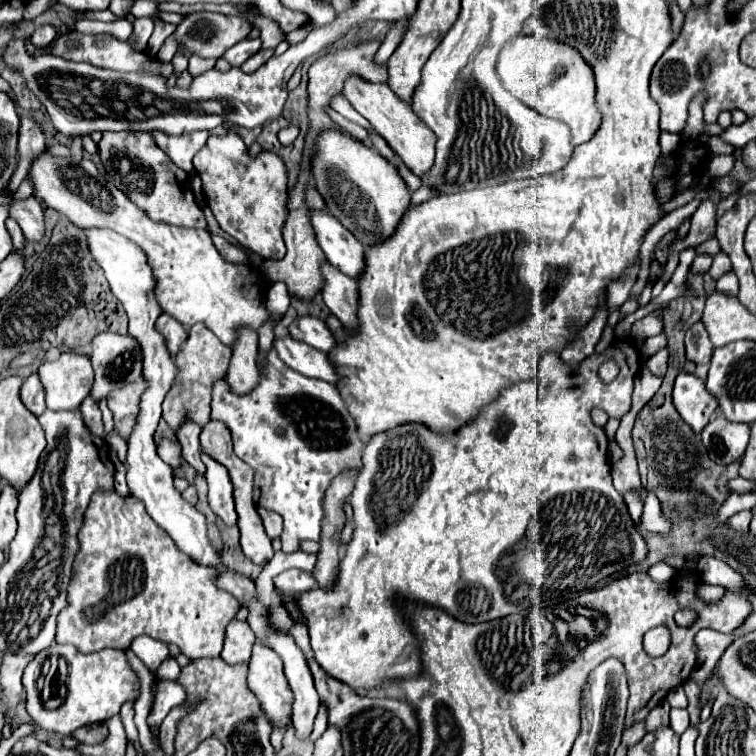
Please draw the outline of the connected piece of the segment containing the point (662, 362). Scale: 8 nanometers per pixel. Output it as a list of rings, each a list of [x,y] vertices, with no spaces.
[[[662,350],[662,352],[649,357],[644,363],[644,367],[656,376],[664,377],[666,374],[666,360],[668,360],[668,352]]]

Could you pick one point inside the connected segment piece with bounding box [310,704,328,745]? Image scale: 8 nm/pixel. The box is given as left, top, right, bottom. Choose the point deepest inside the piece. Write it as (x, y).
(321, 722)

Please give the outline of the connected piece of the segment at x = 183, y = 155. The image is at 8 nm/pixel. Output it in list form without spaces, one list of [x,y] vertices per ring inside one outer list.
[[[158,130],[158,132],[150,132],[150,136],[168,154],[168,158],[174,160],[176,166],[180,166],[186,172],[192,172],[192,158],[206,144],[208,132],[194,132],[194,134],[170,136],[170,134],[162,134]]]

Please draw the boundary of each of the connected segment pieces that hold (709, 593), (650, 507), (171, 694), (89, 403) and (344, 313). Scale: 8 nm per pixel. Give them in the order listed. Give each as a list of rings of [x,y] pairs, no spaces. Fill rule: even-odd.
[[[702,580],[702,582],[698,582],[696,596],[698,596],[702,602],[706,602],[706,604],[722,600],[722,598],[724,598],[724,594],[726,594],[726,588],[724,588],[724,586],[712,586],[712,584],[704,582],[704,580]]]
[[[649,491],[644,501],[642,522],[637,526],[639,532],[659,532],[668,533],[671,530],[671,524],[668,522],[661,513],[660,503],[656,494]]]
[[[160,680],[157,686],[155,701],[147,718],[149,727],[160,727],[170,710],[182,704],[186,699],[186,692],[177,681]]]
[[[88,396],[88,398],[86,398],[82,404],[80,404],[80,412],[82,412],[84,423],[92,434],[97,437],[102,437],[104,435],[102,414],[98,404],[94,402],[90,396]]]
[[[322,262],[322,278],[324,278],[324,284],[320,292],[322,292],[324,304],[344,326],[354,326],[356,324],[354,312],[358,308],[356,282],[328,262]]]

